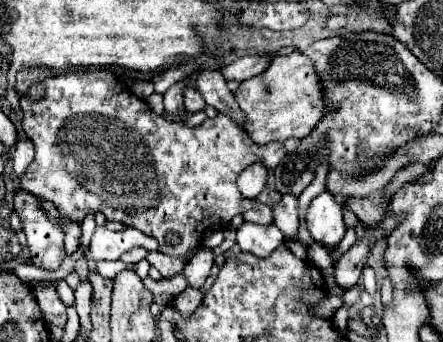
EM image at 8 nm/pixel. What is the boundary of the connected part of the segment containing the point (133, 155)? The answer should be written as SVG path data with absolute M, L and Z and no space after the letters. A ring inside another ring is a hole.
M80 70L60 76L52 76L40 82L44 86L44 96L32 100L28 94L20 98L24 112L22 128L26 136L36 146L36 158L22 174L22 188L46 200L52 200L60 214L72 224L82 224L92 212L102 212L106 220L124 222L132 228L154 236L162 246L160 250L170 256L186 256L194 246L202 242L208 228L228 226L238 214L252 208L254 202L274 206L280 194L274 186L274 168L284 158L286 150L280 142L270 142L264 146L254 144L246 132L236 126L228 116L218 114L216 118L206 118L202 124L188 128L184 122L170 122L164 116L150 114L144 100L132 96L128 88L108 70ZM264 162L268 168L268 182L264 192L256 200L244 198L236 188L238 174L254 164ZM166 234L178 234L180 242L166 246Z

